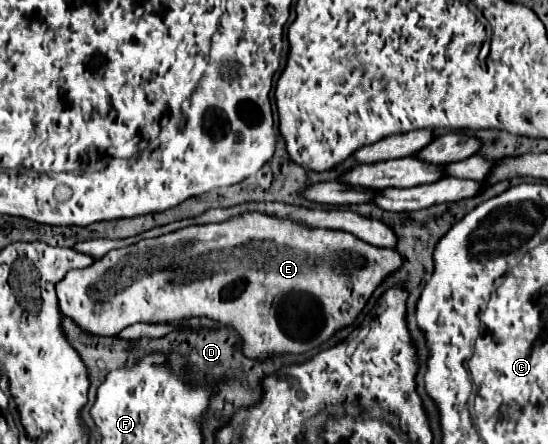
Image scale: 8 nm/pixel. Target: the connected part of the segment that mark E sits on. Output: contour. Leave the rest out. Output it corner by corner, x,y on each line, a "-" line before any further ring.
246,211
242,215
236,215
228,221
222,223
208,223
208,225
190,225
184,229
178,229
174,233
162,235
162,237
154,237
154,239
142,239
134,245
122,247
122,249
112,249
108,251
108,255
104,255
102,259
98,259
92,267
86,269
74,269
66,275
66,279
62,279
62,283
56,283
56,297
58,297
58,305
60,305
60,315
72,319
84,333
88,335
96,335
96,337
114,337
118,335
124,327
134,325
134,323
168,323
174,319
188,319
188,317
210,317
220,321
222,325
232,327
242,339
244,339
244,357
248,359
256,359
256,361
268,361
276,355
302,355
310,349
320,347
322,343
326,343
336,331
352,325
356,321
356,317
360,315
360,311
364,309
366,301
372,297
374,289
394,271
398,271
402,267
404,259
396,249
382,249
382,247
374,247
370,243
360,241
358,237
354,237
352,233
346,231
334,231
334,229
320,229
320,227
306,227
300,223
294,223
292,219
284,219
284,217
276,217
276,215
266,215
260,211

